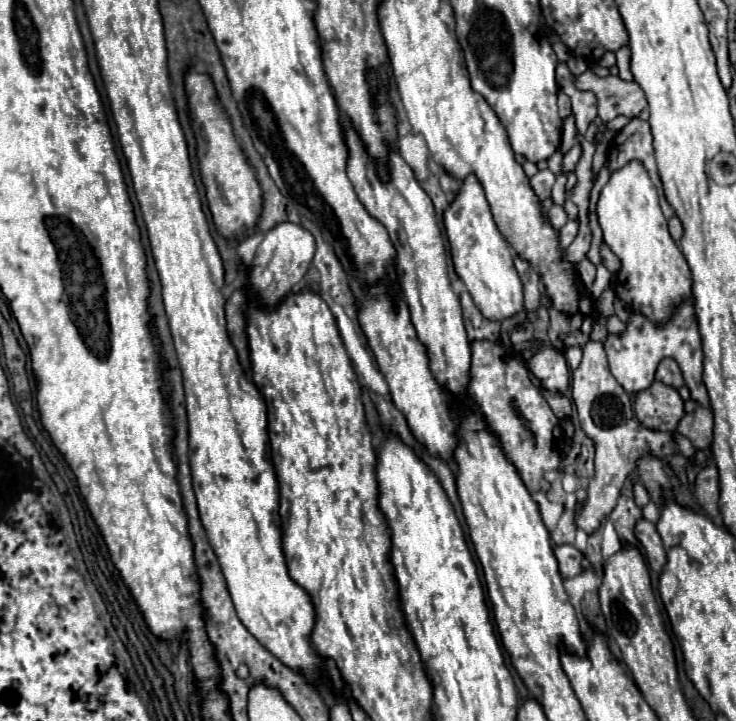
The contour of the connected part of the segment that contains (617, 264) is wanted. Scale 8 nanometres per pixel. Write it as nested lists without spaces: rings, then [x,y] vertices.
[[[603,243],[601,245],[601,263],[611,271],[611,273],[617,273],[621,269],[621,261],[615,257],[615,253]]]

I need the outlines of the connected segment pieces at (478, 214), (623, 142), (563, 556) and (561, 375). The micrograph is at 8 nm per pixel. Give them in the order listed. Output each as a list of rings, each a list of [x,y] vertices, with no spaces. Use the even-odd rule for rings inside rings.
[[[471,173],[461,181],[461,187],[453,199],[453,203],[443,213],[445,233],[451,247],[451,257],[457,275],[467,285],[475,305],[485,317],[491,319],[507,319],[523,309],[523,289],[519,275],[513,267],[513,251],[499,233],[493,215],[489,211],[489,203],[483,195],[483,187],[477,177]]]
[[[639,117],[631,119],[631,123],[625,125],[623,131],[619,131],[617,137],[611,141],[611,149],[609,149],[609,169],[615,171],[615,169],[623,167],[631,159],[639,159],[645,165],[651,181],[655,183],[655,187],[659,191],[663,215],[667,219],[671,219],[675,215],[675,211],[667,203],[667,199],[663,195],[663,189],[661,189],[661,179],[659,179],[659,173],[657,173],[655,155],[653,155],[653,135],[651,135],[649,123],[647,121],[641,121]]]
[[[559,545],[559,547],[555,547],[555,557],[557,557],[559,573],[561,573],[563,579],[575,577],[575,575],[579,575],[583,571],[581,569],[581,557],[583,555],[573,545]]]
[[[547,347],[545,351],[537,353],[529,361],[529,369],[539,379],[541,389],[565,395],[571,375],[569,375],[569,367],[567,367],[565,355],[561,351]]]

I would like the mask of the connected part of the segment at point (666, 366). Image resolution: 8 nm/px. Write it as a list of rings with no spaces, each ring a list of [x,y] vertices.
[[[663,359],[659,363],[655,379],[661,381],[661,383],[665,383],[665,385],[669,385],[669,387],[675,387],[675,389],[679,389],[683,385],[681,369],[679,369],[679,365],[673,359]]]

